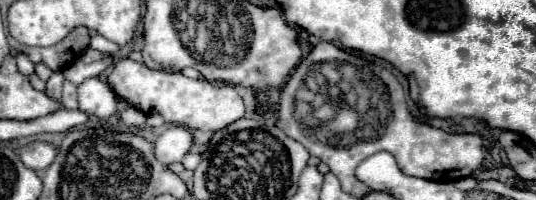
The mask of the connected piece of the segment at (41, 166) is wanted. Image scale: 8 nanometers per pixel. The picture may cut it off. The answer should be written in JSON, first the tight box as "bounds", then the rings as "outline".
{"bounds":[19,142,57,172],"outline":[[[33,142],[19,150],[21,162],[35,172],[43,172],[55,160],[55,154],[57,150],[47,142]]]}

